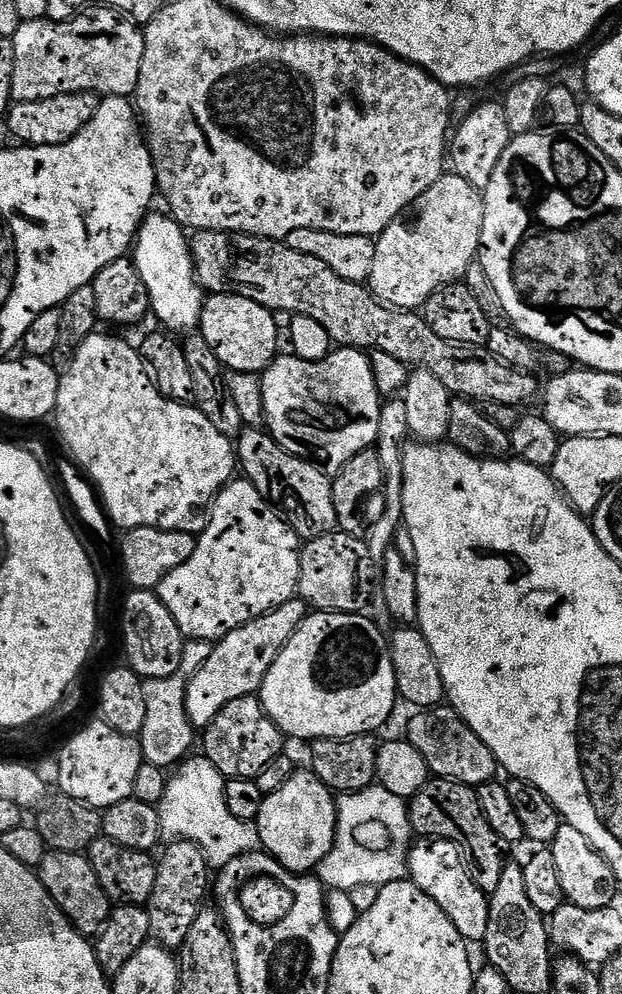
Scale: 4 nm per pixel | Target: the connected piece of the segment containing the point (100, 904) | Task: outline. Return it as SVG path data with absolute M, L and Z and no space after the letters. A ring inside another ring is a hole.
M49 850L46 858L42 858L38 875L42 886L46 886L50 898L60 907L64 917L84 936L99 937L114 904L106 890L102 890L102 882L98 882L98 874L94 874L94 866L88 861L87 855Z

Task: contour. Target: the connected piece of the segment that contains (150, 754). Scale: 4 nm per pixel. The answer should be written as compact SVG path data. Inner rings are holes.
M188 640L184 645L182 666L178 666L178 670L174 670L174 674L170 674L170 678L144 680L146 726L142 726L138 739L147 763L168 770L179 765L193 751L194 729L186 714L186 690L192 676L202 666L202 662L206 662L206 658L210 658L212 650L213 645L207 640Z

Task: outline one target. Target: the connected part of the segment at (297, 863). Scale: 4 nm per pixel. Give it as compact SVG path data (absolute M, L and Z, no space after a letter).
M311 770L293 771L290 779L274 794L264 797L255 826L263 851L273 856L287 872L315 873L316 867L330 854L336 837L337 797Z

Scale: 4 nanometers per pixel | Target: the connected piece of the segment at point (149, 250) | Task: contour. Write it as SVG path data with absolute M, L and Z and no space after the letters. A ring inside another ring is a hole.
M163 215L144 217L134 241L134 263L142 282L146 282L151 315L156 315L169 333L192 334L199 329L206 292L196 279L196 265L192 262L190 240L185 229L171 215Z

